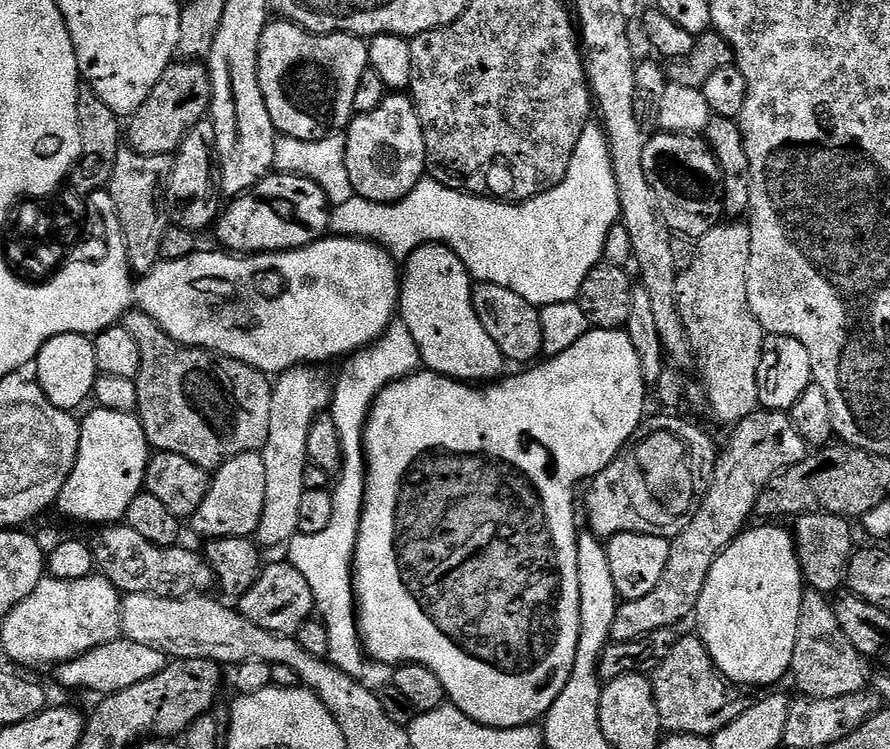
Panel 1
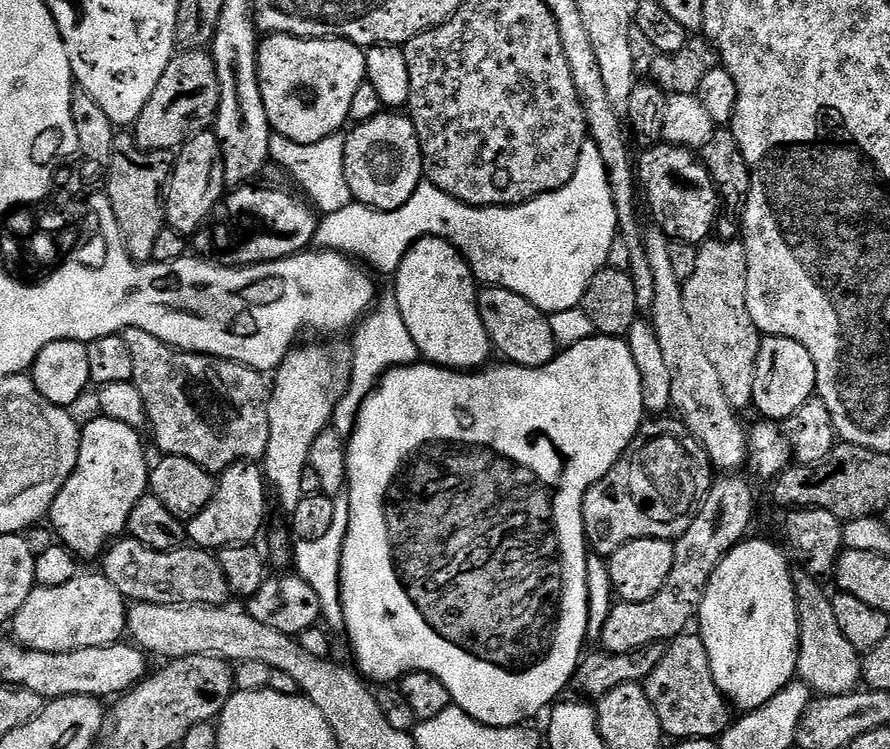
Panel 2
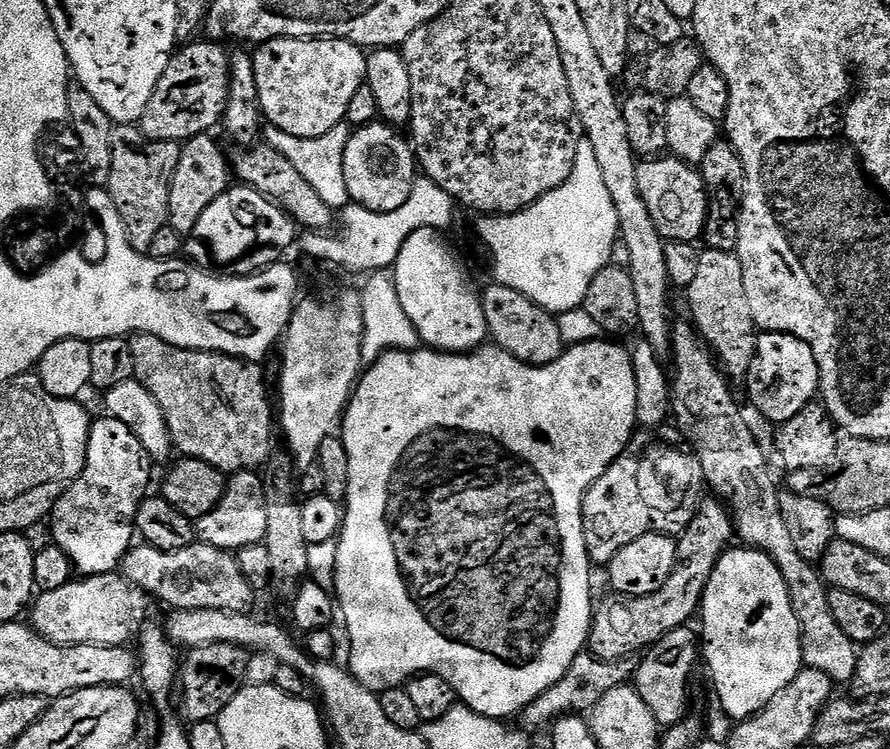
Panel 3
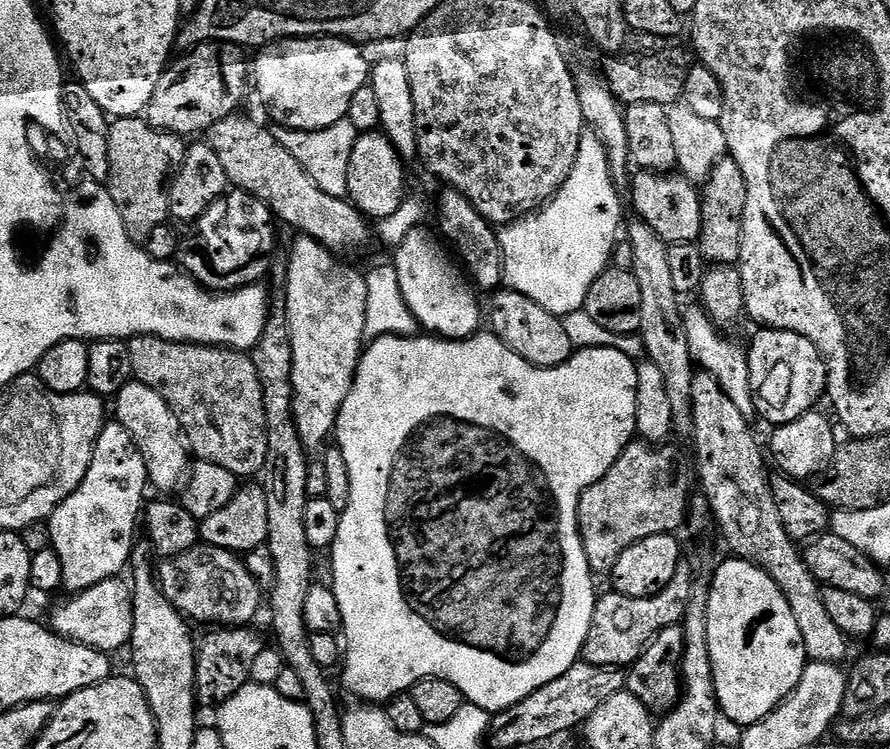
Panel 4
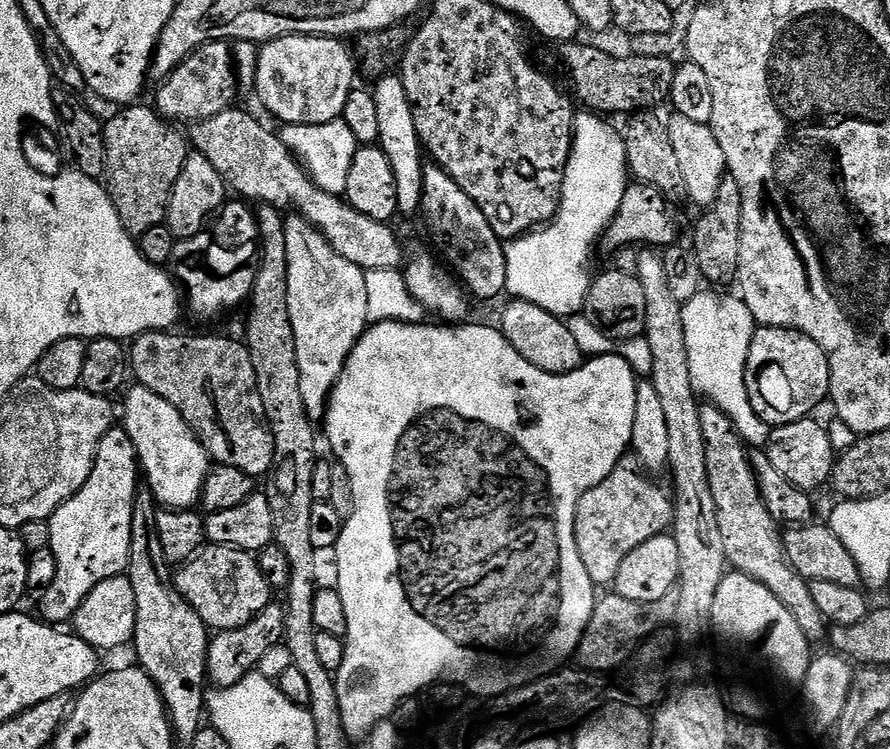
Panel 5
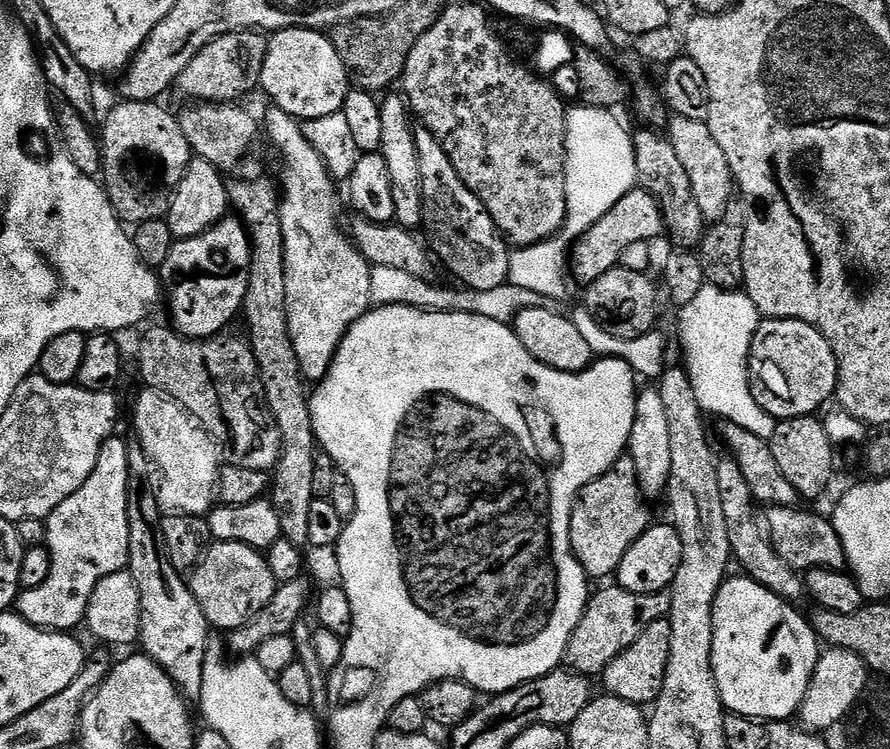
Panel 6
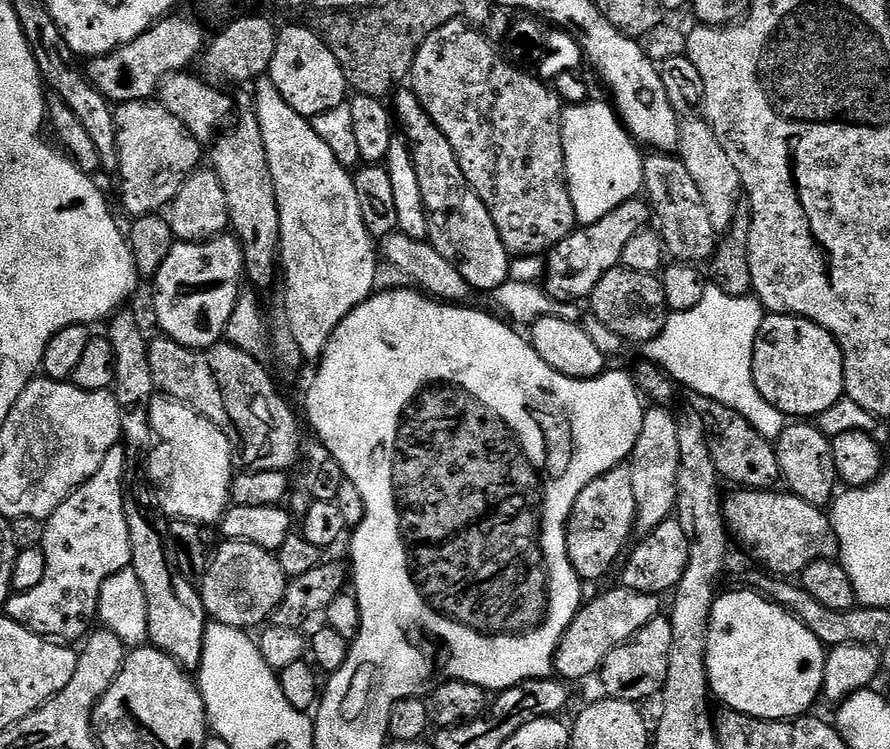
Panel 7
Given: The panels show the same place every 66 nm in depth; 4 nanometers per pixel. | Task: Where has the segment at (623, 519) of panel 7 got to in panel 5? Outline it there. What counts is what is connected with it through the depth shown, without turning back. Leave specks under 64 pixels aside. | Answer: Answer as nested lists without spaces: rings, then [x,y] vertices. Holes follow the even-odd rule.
[[[625,454],[611,474],[582,494],[574,514],[574,538],[578,542],[582,566],[586,566],[586,574],[590,574],[593,584],[611,585],[618,574],[618,566],[622,566],[622,558],[626,558],[630,550],[671,529],[676,513],[673,493],[651,479],[655,480],[635,454]]]

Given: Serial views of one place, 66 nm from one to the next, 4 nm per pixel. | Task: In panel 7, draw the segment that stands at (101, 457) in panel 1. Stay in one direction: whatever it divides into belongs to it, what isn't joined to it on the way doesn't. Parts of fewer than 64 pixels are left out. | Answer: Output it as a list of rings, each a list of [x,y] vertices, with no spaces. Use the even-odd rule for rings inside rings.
[[[120,446],[112,448],[100,469],[48,517],[42,545],[46,554],[46,578],[34,590],[9,596],[6,614],[14,622],[57,642],[80,642],[89,635],[97,619],[98,600],[106,578],[132,563],[130,530],[124,513],[124,473],[127,471],[127,451]]]

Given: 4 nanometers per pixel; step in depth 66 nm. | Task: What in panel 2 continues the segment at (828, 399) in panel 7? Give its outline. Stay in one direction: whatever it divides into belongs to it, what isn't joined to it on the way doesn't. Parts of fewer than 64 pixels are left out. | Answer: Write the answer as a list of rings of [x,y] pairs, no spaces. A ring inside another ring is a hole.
[[[764,336],[760,341],[760,353],[754,374],[752,402],[755,411],[760,411],[765,421],[788,422],[792,415],[808,400],[813,399],[816,390],[816,371],[810,350],[790,338]]]

